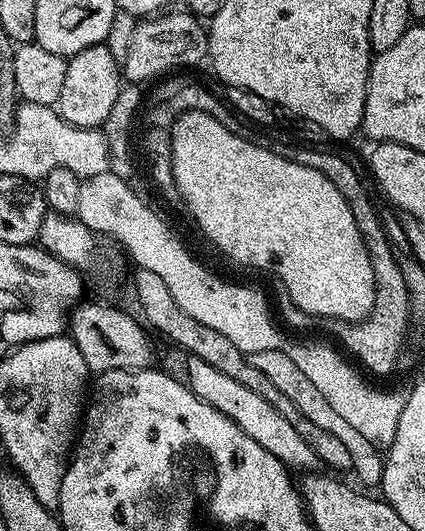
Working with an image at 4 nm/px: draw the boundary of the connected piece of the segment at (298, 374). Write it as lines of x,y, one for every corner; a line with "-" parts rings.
284,350
249,352
248,361
250,366
262,370
262,374
266,374
266,378
270,378
270,382
274,382
274,386
278,386
278,390
282,390
282,394
286,394
286,398
290,398
290,402
294,402
294,406
298,406
298,410
302,410
302,414
306,414
306,418
310,418
310,422
314,422
314,426
322,426
322,430
334,434
334,438
339,438
348,447
352,459
351,471
356,472
357,478
365,484
361,484
365,489
376,490
381,487
385,461
381,449
377,448
375,444
366,442
366,438
362,438
362,434
358,434
358,430
354,430
354,426
350,426
350,422
346,422
346,418
341,418
330,407
330,402
326,402
326,398
322,398
322,394
318,394
318,390
312,385
310,378
306,378
306,374
302,374
302,370
298,370
298,366
294,366
294,362
290,362
290,358

